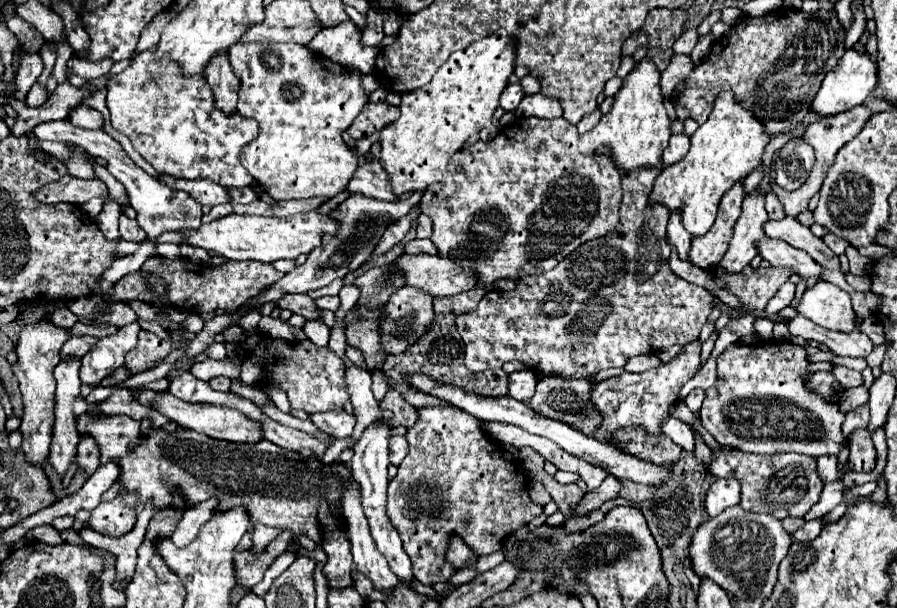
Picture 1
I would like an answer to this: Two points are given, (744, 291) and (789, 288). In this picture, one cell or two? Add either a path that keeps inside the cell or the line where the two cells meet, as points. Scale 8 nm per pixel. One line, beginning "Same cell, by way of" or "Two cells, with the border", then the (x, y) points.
Two cells, with the border (776, 292), (780, 289), (780, 286), (782, 286), (782, 284), (785, 284), (788, 281)

